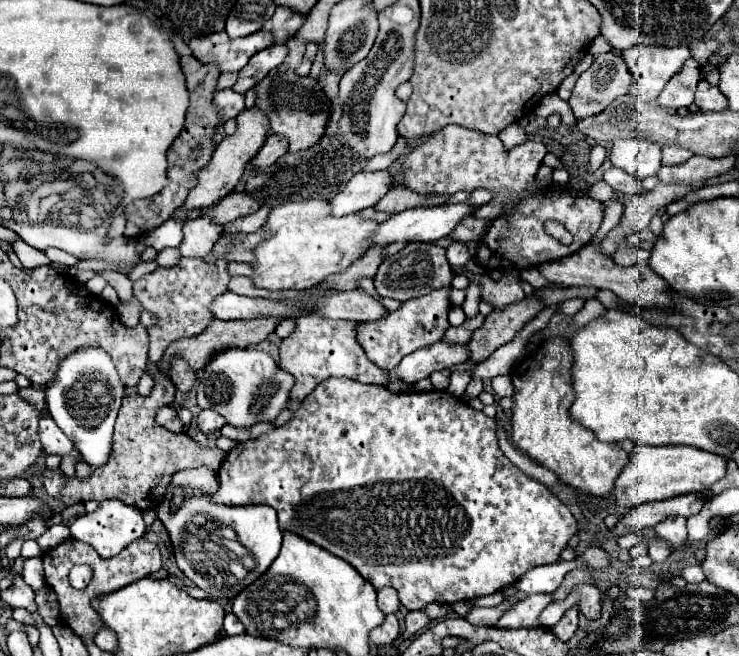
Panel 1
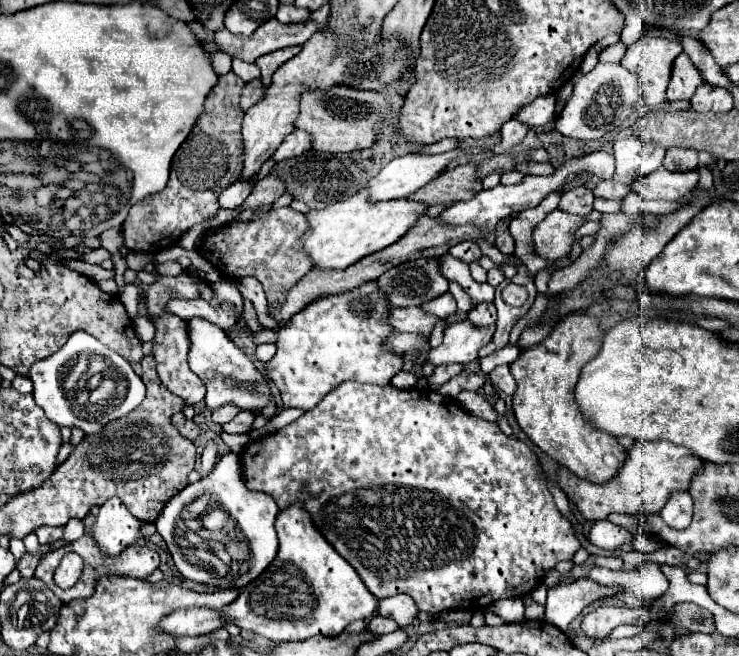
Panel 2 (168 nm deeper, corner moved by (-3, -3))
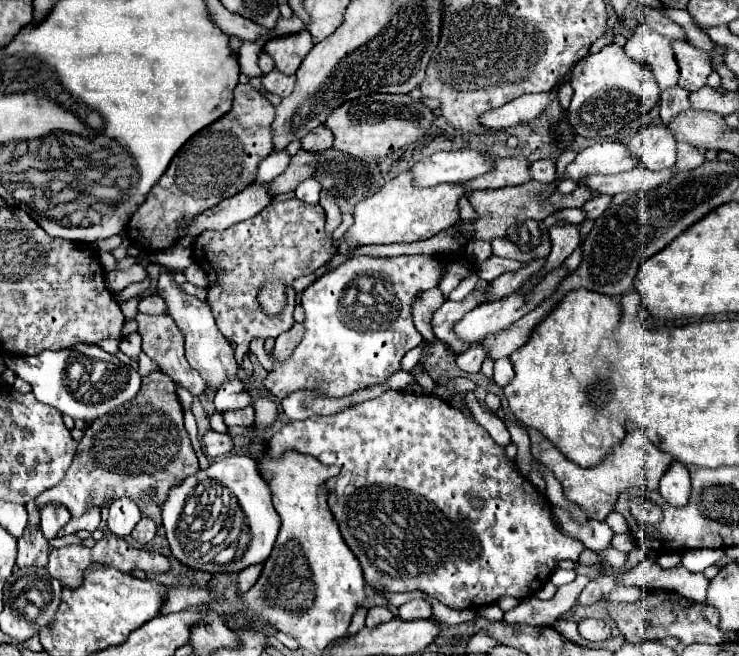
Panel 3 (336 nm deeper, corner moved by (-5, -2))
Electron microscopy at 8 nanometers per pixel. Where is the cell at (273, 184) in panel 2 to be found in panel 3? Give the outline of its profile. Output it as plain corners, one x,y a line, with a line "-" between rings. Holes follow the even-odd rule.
300,149
290,159
290,165
286,167
286,171
270,181
268,193
270,195
278,195
278,193
290,193
290,191
294,191
304,179
308,179
314,173
314,163
316,163
316,155

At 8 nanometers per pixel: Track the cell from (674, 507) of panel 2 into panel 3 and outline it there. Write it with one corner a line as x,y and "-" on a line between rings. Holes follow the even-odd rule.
682,463
672,465
672,469
660,479
660,495
672,507
686,507
690,491
690,475

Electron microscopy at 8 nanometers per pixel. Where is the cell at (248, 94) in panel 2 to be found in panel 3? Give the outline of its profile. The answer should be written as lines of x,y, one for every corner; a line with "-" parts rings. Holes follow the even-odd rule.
270,71
268,75
262,77
262,83
264,83
264,89
272,95
278,95
278,97
286,97
292,93
294,89
294,77
288,77
288,75
282,75
280,71

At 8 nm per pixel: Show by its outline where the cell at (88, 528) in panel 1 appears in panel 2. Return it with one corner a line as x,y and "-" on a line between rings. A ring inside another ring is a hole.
110,498
100,508
92,538
98,542
104,554
116,556
140,538
140,520
136,520
120,498

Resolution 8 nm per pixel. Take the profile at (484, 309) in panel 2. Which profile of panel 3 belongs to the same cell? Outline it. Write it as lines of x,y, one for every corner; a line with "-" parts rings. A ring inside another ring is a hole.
544,259
530,261
530,265
524,267
524,269
518,269
514,273
502,273
500,277
496,277
490,283
492,287
490,287
490,297
486,299
486,303
492,303
492,301
508,297
512,291
518,289
520,281
524,281
524,277
528,277
528,273
536,273
536,269
540,269
540,265
544,265

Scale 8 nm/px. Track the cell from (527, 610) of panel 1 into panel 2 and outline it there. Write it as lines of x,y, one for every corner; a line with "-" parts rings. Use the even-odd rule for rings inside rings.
580,578
574,584
550,588
546,598
546,622
566,630
584,608
620,592
624,592
622,586
604,586
592,578

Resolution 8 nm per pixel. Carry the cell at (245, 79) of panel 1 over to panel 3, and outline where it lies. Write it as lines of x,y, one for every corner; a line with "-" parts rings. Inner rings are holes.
298,33
296,37
268,41
268,45
264,45
264,53
272,57
274,69
278,69
284,75
294,75
302,59
312,49
312,45
314,41
312,37
308,37
308,33

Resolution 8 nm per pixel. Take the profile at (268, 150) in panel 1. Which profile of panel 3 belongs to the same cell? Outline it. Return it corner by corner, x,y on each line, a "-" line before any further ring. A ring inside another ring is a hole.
324,125
316,127
312,133
308,133
306,137
300,139
304,151
324,151
324,149
330,149
332,141
334,141
334,137
332,137
332,133
328,133
328,129
324,129

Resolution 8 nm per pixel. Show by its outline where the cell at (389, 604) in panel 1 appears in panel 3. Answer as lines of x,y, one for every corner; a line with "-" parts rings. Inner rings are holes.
412,599
398,607
398,617
404,621
416,621
416,619
428,619
432,615
432,607
424,599

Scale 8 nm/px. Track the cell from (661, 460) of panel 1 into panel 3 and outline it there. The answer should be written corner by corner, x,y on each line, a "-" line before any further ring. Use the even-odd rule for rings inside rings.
530,429
530,441
532,441
534,459
538,459
542,465
546,465
554,473
554,477
562,483
564,495
570,501
574,501
576,505
580,505
588,513
590,519
598,519
598,521
604,521
606,515
614,509
614,503
618,501
618,495
632,489
632,487
644,485
644,487
648,487
652,491
658,491
658,483
660,483
662,475
676,461
670,453
664,453
664,451
656,449
656,445
652,445
644,437
644,433
640,433
638,429
628,433
626,439
618,445
618,449
614,449
600,465
596,465
592,469
576,467
548,439
544,439
534,429

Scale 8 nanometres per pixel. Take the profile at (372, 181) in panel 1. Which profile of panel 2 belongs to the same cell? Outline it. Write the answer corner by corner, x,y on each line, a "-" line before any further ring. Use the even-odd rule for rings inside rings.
458,150
444,154
406,154
390,164
386,164
378,176
374,176
370,186
370,198
374,202
406,198
420,190
428,182
432,182
438,174
442,174
454,160
458,158

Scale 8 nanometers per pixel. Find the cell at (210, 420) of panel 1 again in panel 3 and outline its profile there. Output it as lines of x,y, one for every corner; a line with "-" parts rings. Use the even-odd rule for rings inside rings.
240,379
228,381
228,385
222,385
216,391
214,405
216,405
218,413
228,413
228,411
244,409
246,405
250,405
250,395
246,393
246,389
244,389

